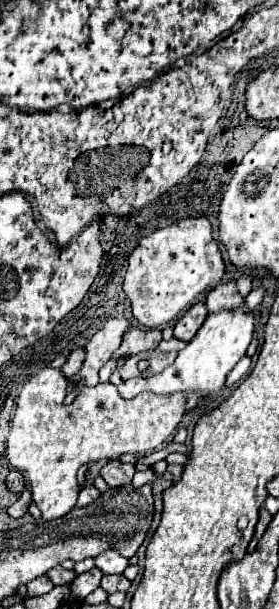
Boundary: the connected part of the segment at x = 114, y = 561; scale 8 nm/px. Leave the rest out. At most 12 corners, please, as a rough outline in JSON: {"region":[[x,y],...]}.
{"region":[[115,550],[95,558],[95,566],[103,574],[123,574],[129,566]]}

